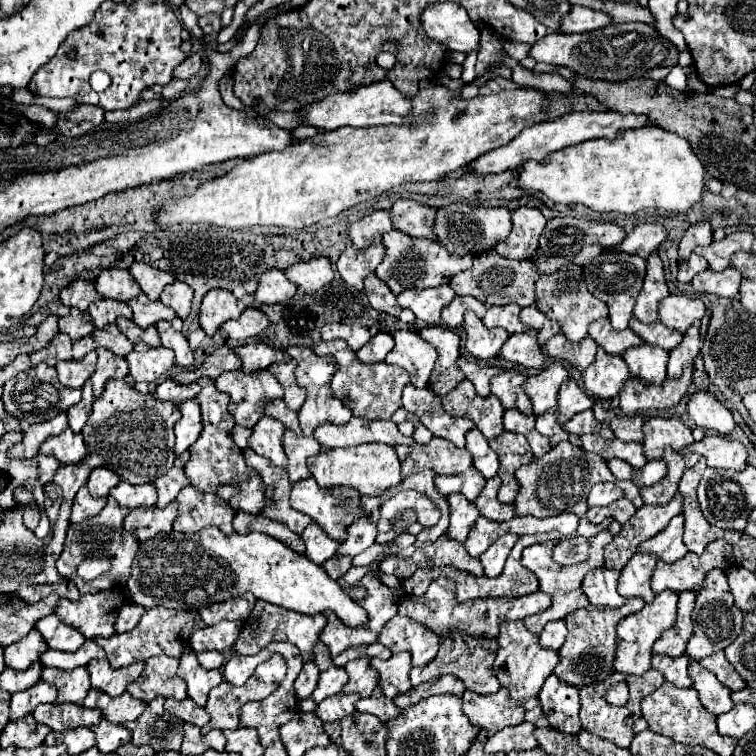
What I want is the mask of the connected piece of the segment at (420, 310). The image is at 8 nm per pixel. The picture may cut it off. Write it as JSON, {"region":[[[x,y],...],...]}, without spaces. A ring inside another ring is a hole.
{"region":[[[449,284],[427,288],[427,290],[405,290],[397,296],[401,308],[409,308],[419,320],[427,324],[441,322],[441,310],[451,304],[455,292]]]}

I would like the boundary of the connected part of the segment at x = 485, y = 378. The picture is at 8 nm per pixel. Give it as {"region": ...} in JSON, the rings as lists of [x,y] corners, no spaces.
{"region":[[[459,358],[457,366],[463,370],[465,378],[475,384],[475,390],[477,390],[479,396],[489,396],[491,394],[491,386],[489,386],[491,378],[501,372],[501,368],[497,368],[497,366],[489,366],[485,362],[467,360],[467,358]]]}

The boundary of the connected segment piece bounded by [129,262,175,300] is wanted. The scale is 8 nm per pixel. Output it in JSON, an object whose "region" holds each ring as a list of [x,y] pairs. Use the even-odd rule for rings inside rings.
{"region":[[[133,262],[129,268],[131,276],[137,280],[137,284],[141,286],[141,290],[151,298],[151,300],[159,300],[163,288],[167,284],[171,284],[175,278],[169,272],[157,270],[147,262]]]}

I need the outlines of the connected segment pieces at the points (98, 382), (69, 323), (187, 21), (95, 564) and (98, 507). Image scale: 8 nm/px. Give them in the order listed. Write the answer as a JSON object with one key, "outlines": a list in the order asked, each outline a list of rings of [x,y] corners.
{"outlines":[[[[99,348],[95,352],[97,352],[97,368],[91,376],[91,382],[93,382],[93,394],[99,396],[103,392],[103,384],[109,378],[125,378],[129,374],[129,368],[125,358],[119,358],[109,350]]],[[[71,308],[69,316],[59,318],[59,332],[65,332],[71,336],[71,340],[79,340],[87,334],[91,334],[95,326],[91,324],[91,316],[87,312],[79,312],[77,308]]],[[[183,4],[183,8],[179,8],[179,16],[180,20],[183,24],[183,27],[191,34],[195,34],[195,38],[203,38],[203,32],[201,32],[201,28],[199,28],[199,24],[197,24],[197,16]]],[[[87,558],[80,563],[77,573],[83,580],[93,580],[99,578],[103,572],[107,572],[109,568],[111,562],[107,558]]],[[[81,486],[75,500],[73,500],[73,506],[71,506],[71,522],[81,522],[83,518],[89,518],[89,516],[95,516],[99,514],[107,504],[107,498],[93,498],[89,492],[87,492],[87,486]]]]}

